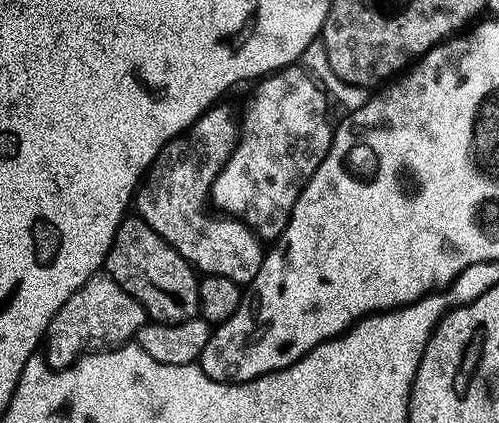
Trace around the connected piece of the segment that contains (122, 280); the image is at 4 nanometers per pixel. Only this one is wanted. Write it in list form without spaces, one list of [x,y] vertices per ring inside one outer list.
[[[124,217],[107,253],[106,273],[142,304],[153,322],[184,322],[199,313],[199,278],[195,267],[177,253],[145,220]]]

